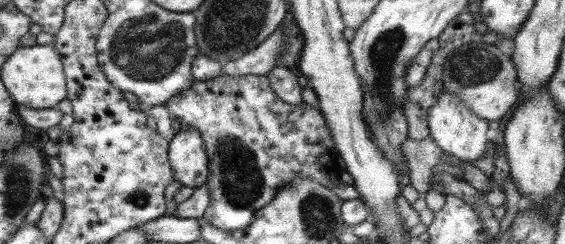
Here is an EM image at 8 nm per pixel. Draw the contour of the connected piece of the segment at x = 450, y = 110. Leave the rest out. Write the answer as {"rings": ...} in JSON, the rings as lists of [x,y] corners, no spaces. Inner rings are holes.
{"rings":[[[440,93],[434,106],[427,112],[427,126],[429,135],[434,139],[436,146],[443,152],[449,152],[461,161],[476,162],[482,158],[485,148],[488,146],[486,140],[486,130],[488,130],[486,120],[479,119],[465,103],[452,94]]]}

